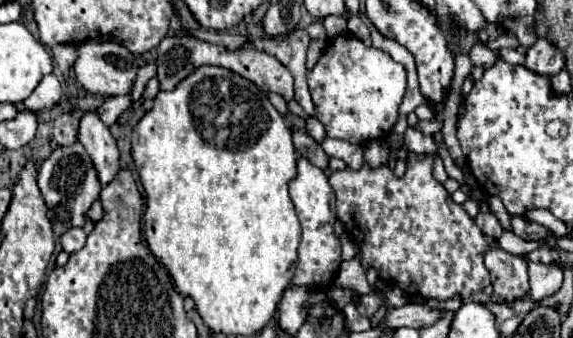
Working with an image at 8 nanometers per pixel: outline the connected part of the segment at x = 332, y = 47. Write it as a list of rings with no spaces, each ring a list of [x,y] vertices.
[[[343,34],[327,44],[327,50],[315,68],[307,72],[307,84],[327,136],[363,144],[367,140],[383,138],[395,126],[407,76],[405,68],[393,62],[383,50],[367,48],[359,38]]]

